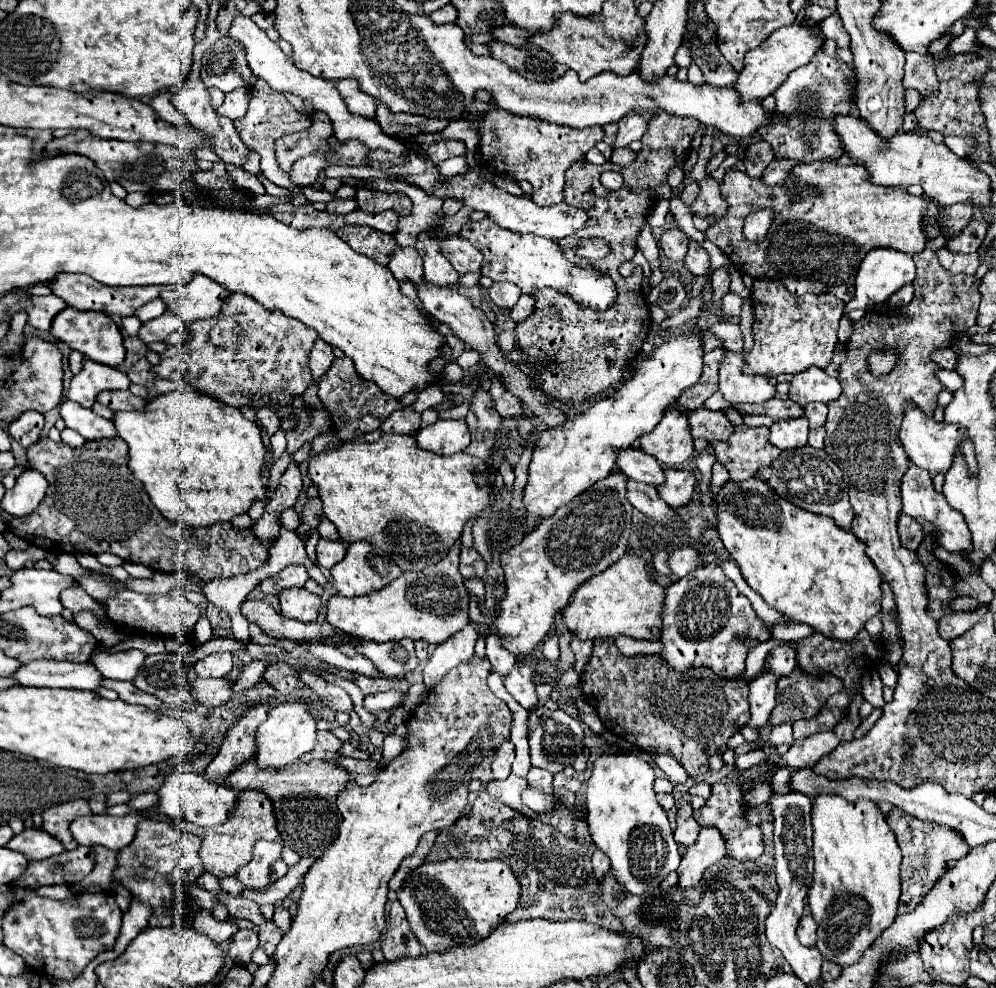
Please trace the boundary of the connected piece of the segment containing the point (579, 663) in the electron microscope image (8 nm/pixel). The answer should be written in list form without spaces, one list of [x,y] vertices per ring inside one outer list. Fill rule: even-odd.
[[[573,638],[571,648],[573,648],[573,654],[575,654],[575,666],[573,668],[581,676],[583,670],[585,670],[585,664],[589,662],[589,656],[593,652],[593,640],[577,640],[577,638]]]

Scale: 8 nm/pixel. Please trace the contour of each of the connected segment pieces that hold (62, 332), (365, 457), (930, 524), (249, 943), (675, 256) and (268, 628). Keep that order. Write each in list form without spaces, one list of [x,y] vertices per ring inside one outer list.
[[[67,306],[53,318],[51,334],[59,342],[65,342],[71,350],[77,350],[77,352],[85,354],[85,358],[91,358],[95,362],[103,362],[107,366],[119,366],[125,358],[123,336],[119,332],[119,328],[113,324],[113,320],[103,312],[81,312],[81,310]]]
[[[383,434],[377,442],[365,442],[363,438],[347,440],[339,448],[311,456],[307,474],[319,490],[325,516],[335,524],[345,542],[371,542],[387,552],[401,570],[423,570],[443,560],[449,546],[461,536],[465,522],[477,518],[489,504],[491,488],[477,488],[471,476],[473,470],[483,470],[483,464],[469,454],[435,456],[433,452],[417,448],[415,436]]]
[[[909,466],[901,480],[901,496],[903,496],[903,512],[911,518],[915,518],[923,527],[925,537],[933,536],[937,546],[949,550],[949,552],[959,552],[959,550],[969,550],[971,548],[971,532],[967,528],[965,516],[951,508],[943,494],[933,490],[931,476],[927,470],[921,470],[917,466]]]
[[[245,928],[245,930],[239,930],[239,932],[229,940],[227,952],[229,952],[229,956],[231,956],[231,960],[233,960],[235,964],[245,966],[245,964],[251,962],[251,954],[253,954],[253,950],[257,948],[257,944],[259,944],[257,934],[255,934],[253,930]]]
[[[667,230],[659,240],[659,248],[673,262],[681,262],[685,258],[687,244],[689,244],[689,236],[683,234],[681,230]]]
[[[245,600],[241,612],[249,622],[255,622],[265,634],[271,638],[287,638],[297,642],[311,642],[311,640],[325,640],[335,634],[335,628],[321,622],[301,624],[299,620],[287,620],[279,612],[275,612],[267,602],[259,600]]]

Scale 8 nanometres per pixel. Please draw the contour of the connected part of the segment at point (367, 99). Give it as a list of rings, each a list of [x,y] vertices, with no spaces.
[[[337,80],[337,90],[341,92],[341,98],[345,100],[349,112],[361,114],[367,118],[375,116],[375,108],[379,100],[375,96],[369,96],[357,86],[357,80]]]

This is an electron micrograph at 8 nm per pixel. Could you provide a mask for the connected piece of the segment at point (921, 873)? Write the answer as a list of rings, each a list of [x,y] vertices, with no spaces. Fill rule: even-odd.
[[[893,808],[887,814],[887,824],[897,836],[899,848],[903,850],[903,862],[901,862],[901,884],[903,894],[899,898],[899,914],[913,912],[917,904],[925,898],[925,894],[933,888],[937,878],[941,878],[947,870],[947,864],[953,860],[959,860],[969,852],[969,846],[963,842],[961,834],[957,830],[933,824],[933,822],[921,822],[899,808]]]

